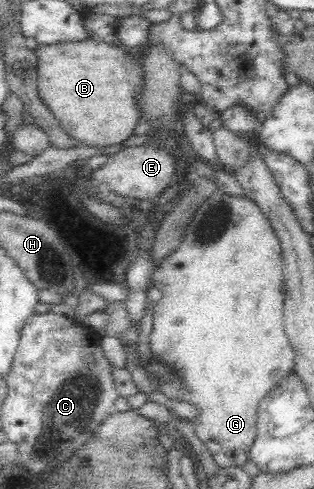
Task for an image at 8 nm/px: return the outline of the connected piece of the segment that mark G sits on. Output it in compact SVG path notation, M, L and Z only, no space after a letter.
M216 192L196 210L194 219L185 226L182 234L181 245L177 250L169 255L168 259L162 259L162 264L158 266L151 277L152 286L157 287L162 292L161 299L153 307L152 319L153 330L149 335L149 347L152 356L156 356L156 361L164 366L172 366L182 378L185 384L185 397L197 411L193 418L194 431L198 439L206 445L218 467L242 467L249 461L249 451L257 436L257 409L260 400L282 381L286 375L293 373L295 364L295 351L286 335L283 322L283 305L285 302L282 293L282 284L285 283L283 274L283 250L280 241L276 237L275 230L272 229L271 221L262 213L255 201L250 198L240 198L226 195L226 193Z

